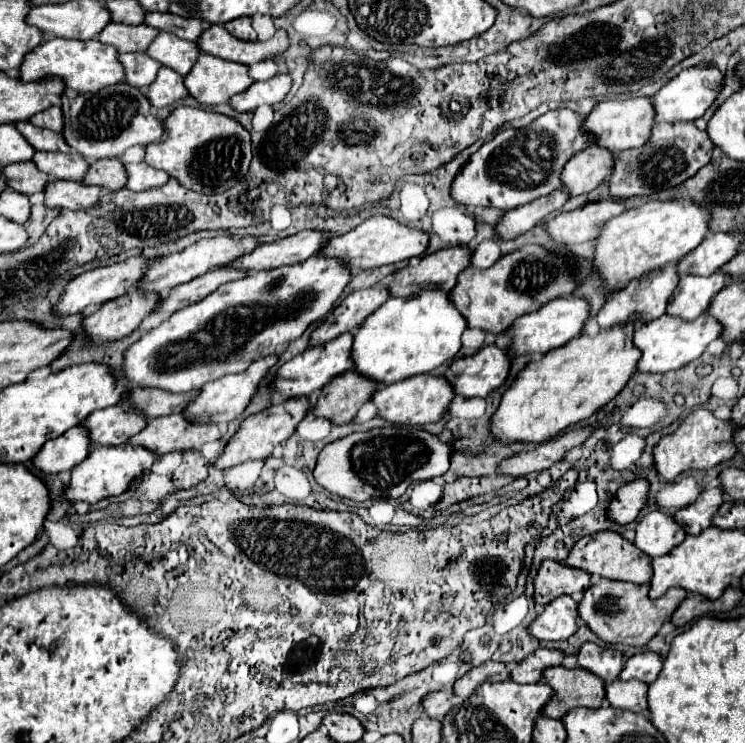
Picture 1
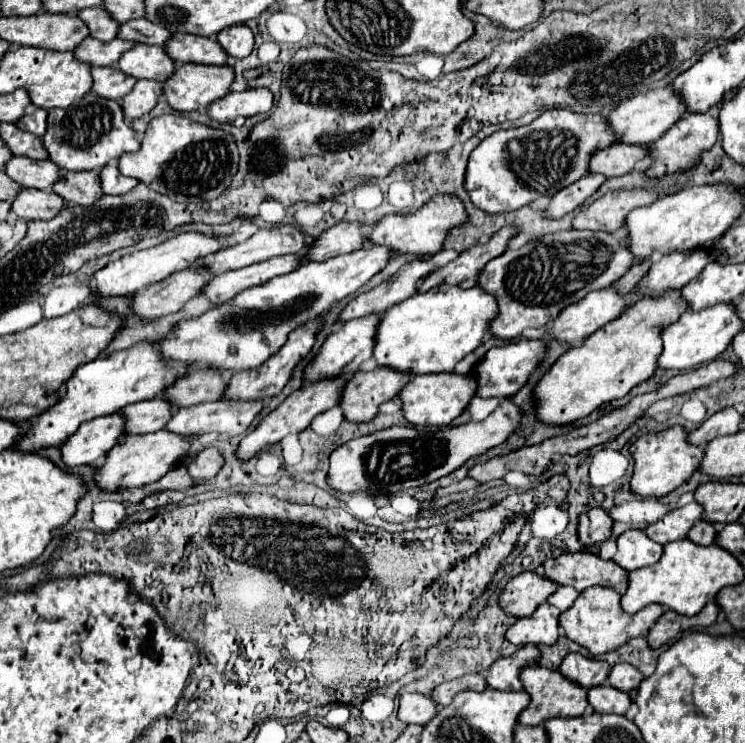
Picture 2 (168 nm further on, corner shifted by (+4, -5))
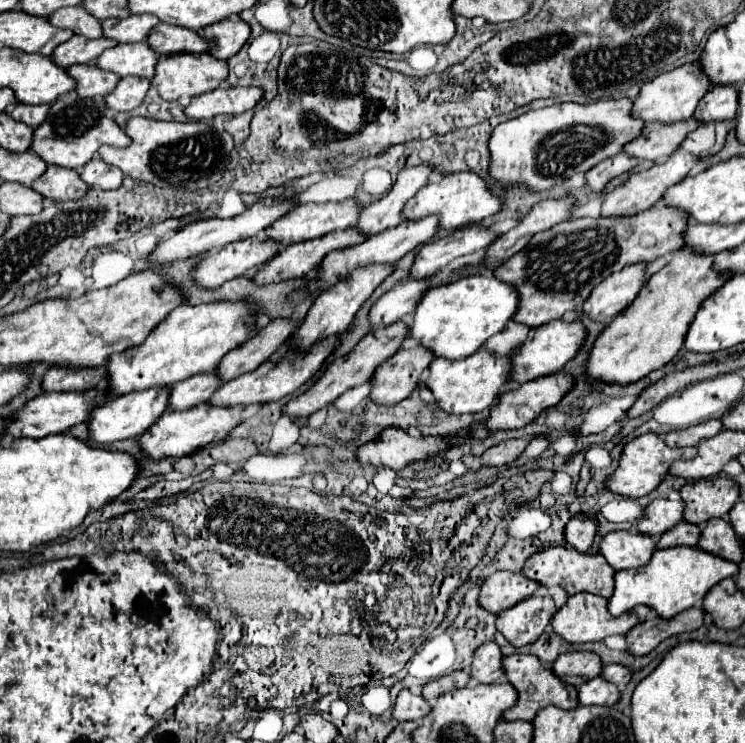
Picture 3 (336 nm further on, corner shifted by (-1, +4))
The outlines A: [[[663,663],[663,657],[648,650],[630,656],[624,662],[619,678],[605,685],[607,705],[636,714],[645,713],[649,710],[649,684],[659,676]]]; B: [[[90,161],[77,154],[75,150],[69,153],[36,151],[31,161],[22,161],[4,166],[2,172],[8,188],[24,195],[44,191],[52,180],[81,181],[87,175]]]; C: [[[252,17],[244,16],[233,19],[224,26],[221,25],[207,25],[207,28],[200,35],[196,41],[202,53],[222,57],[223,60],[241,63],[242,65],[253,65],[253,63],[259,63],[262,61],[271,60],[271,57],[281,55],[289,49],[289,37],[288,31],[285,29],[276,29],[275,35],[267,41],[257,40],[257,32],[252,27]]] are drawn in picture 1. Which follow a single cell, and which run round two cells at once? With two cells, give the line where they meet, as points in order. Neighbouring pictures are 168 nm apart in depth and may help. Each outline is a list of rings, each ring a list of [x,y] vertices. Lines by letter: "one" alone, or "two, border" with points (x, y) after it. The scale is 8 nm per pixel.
A: two, border (618, 679), (637, 679), (648, 684)
B: two, border (32, 160), (41, 171), (45, 172), (52, 179)
C: two, border (224, 26), (232, 35), (239, 39), (256, 40)

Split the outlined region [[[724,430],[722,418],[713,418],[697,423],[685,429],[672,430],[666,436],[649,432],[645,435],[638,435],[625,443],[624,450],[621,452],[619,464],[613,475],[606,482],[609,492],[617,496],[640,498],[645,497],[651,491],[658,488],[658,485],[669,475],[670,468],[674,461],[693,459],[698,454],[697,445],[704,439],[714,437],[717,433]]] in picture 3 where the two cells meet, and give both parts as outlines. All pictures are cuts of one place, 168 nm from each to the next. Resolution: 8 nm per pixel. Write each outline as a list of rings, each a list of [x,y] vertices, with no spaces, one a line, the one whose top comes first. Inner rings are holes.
[[[713,418],[685,429],[672,430],[665,436],[664,441],[673,448],[697,446],[700,441],[714,437],[722,430],[724,430],[722,418]]]
[[[655,432],[645,435],[638,435],[625,443],[621,452],[619,464],[613,475],[606,482],[609,492],[617,496],[640,498],[645,497],[651,491],[658,488],[658,485],[669,475],[670,468],[674,461],[693,459],[698,454],[697,446],[686,446],[673,448],[664,441],[665,436]]]

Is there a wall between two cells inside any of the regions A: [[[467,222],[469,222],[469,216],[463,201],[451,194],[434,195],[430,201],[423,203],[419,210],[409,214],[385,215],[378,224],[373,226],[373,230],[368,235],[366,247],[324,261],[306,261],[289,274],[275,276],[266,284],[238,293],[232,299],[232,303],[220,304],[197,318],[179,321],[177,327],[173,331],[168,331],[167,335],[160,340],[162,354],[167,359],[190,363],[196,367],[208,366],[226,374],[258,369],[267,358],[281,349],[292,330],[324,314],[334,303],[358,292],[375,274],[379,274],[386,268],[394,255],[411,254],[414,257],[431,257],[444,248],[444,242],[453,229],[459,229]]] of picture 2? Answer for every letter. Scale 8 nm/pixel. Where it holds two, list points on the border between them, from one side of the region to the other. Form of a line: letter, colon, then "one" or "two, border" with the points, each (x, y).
A: two, border (368, 245), (382, 244), (394, 254)

